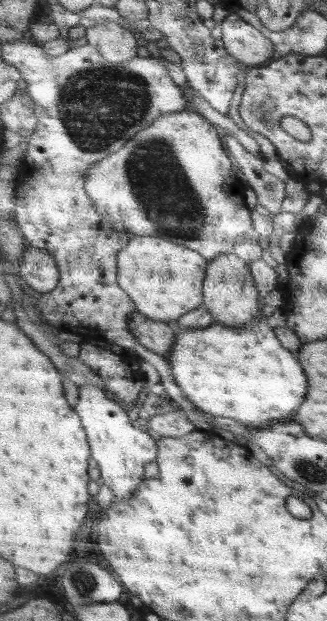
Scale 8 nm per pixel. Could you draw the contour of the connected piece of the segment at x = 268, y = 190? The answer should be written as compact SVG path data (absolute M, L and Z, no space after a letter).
M227 132L225 138L235 163L246 174L250 188L256 192L258 203L270 210L272 215L282 214L288 195L287 181L268 172L264 168L263 160L251 154L232 133Z

